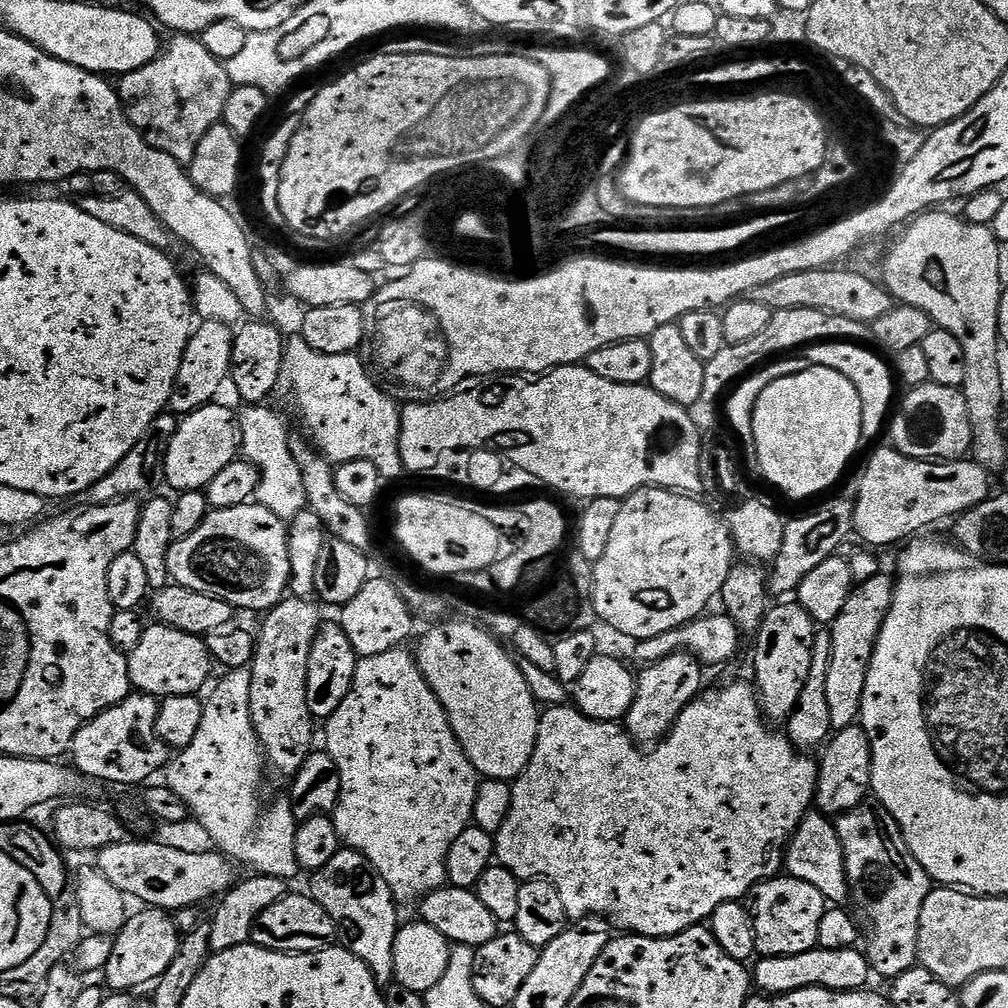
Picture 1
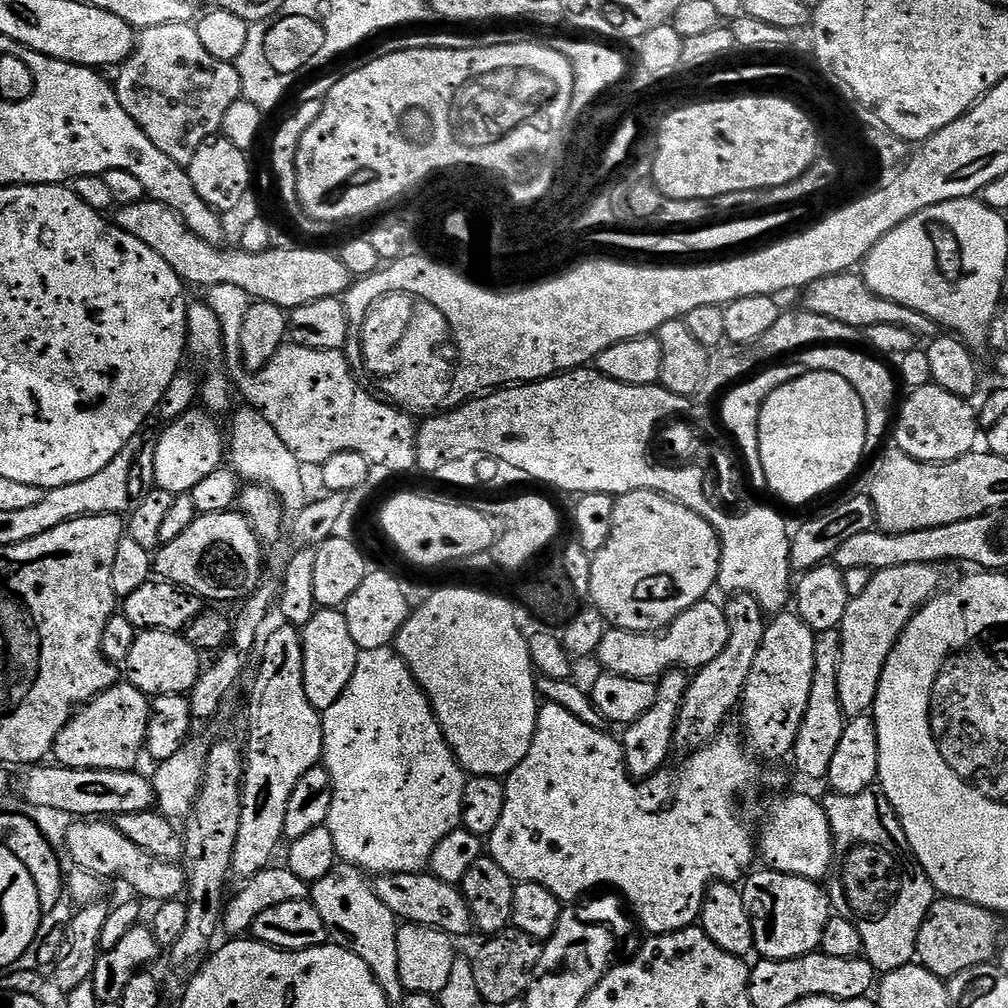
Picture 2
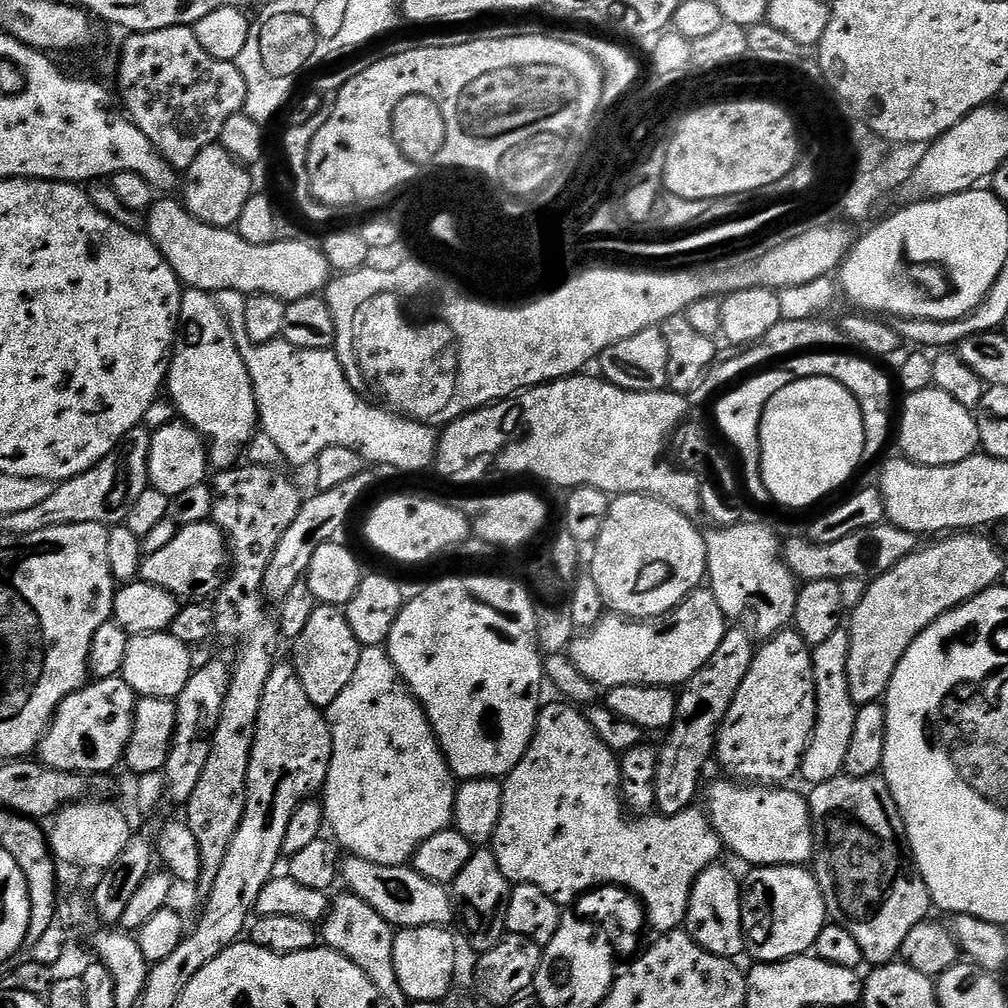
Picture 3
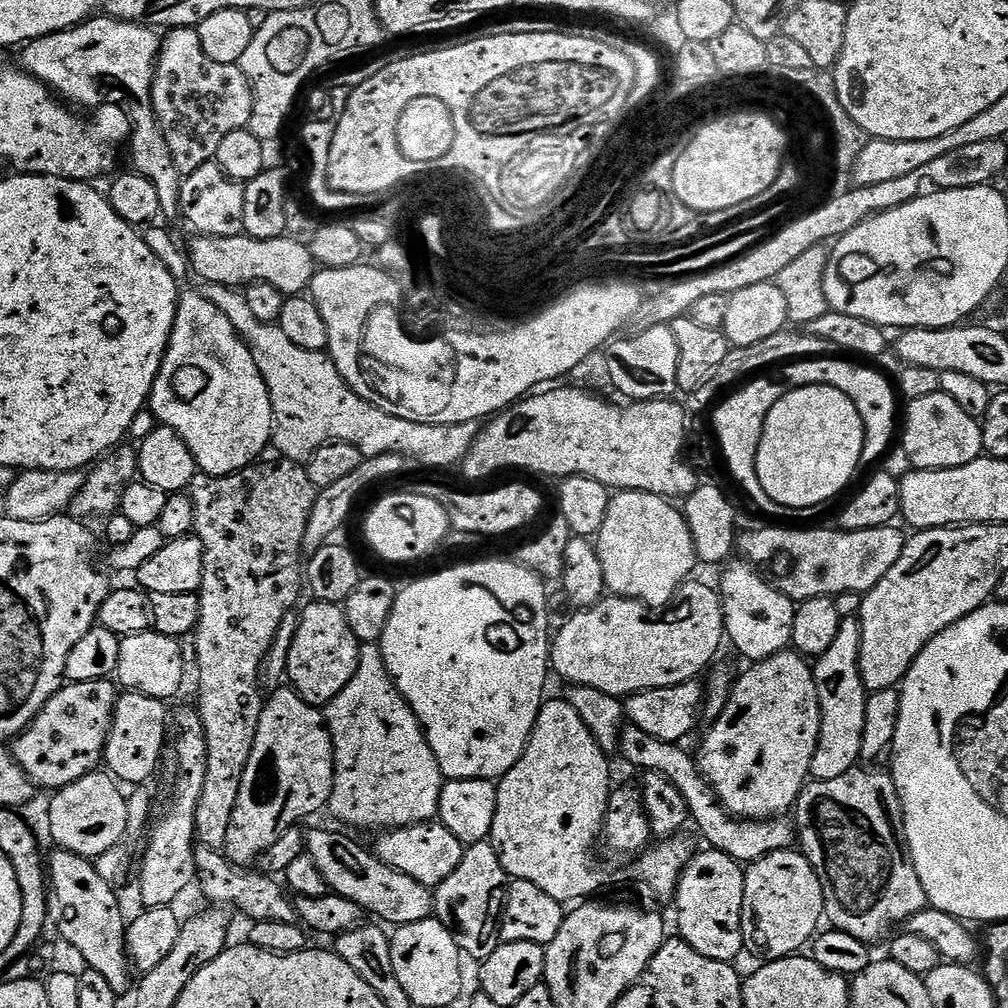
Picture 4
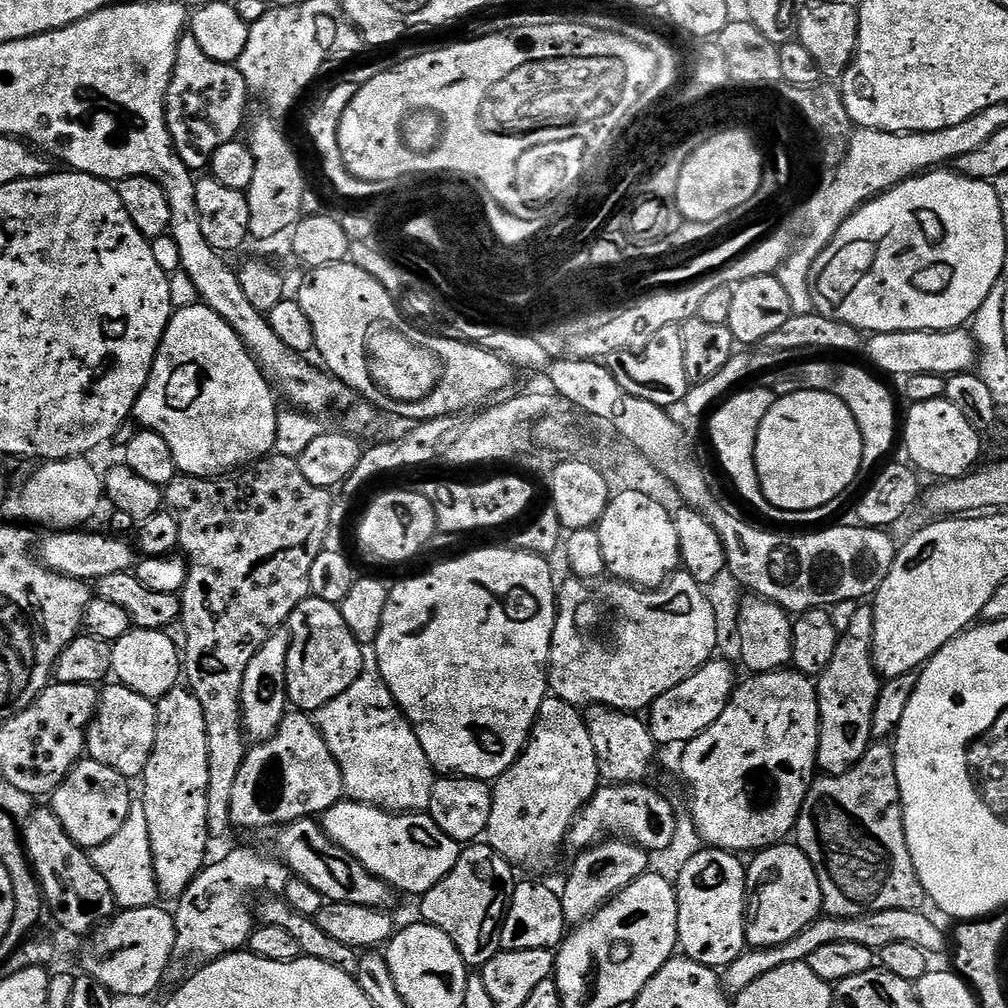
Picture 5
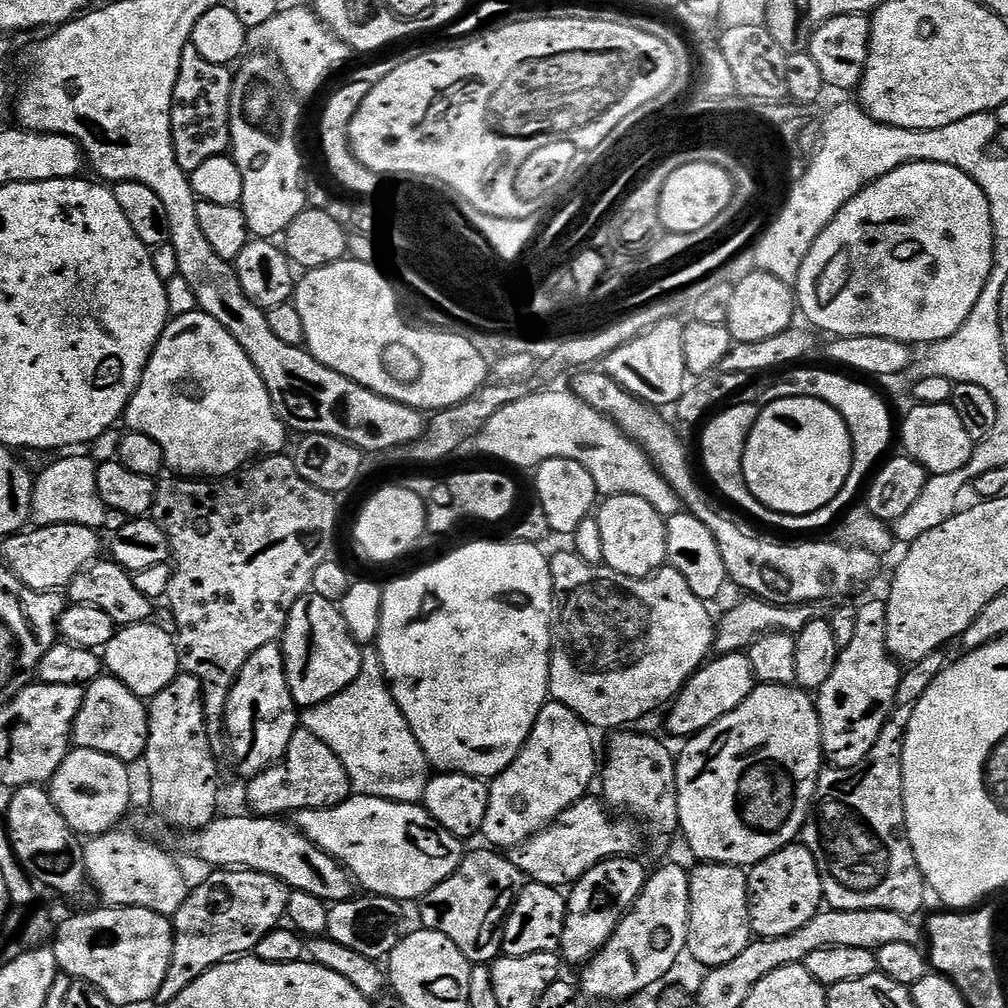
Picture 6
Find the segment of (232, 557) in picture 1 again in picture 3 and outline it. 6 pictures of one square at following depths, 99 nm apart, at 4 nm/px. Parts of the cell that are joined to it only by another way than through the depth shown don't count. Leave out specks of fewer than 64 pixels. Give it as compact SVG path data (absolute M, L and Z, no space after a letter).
M211 522L186 524L162 550L147 553L140 561L139 579L154 586L162 586L178 598L204 602L215 597L224 586L230 560L226 555L226 541L219 528Z

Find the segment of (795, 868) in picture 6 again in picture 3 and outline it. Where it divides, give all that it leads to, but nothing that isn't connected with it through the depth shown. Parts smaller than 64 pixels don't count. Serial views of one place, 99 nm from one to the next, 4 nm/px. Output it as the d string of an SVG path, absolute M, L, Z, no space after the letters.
M804 866L753 867L749 872L752 873L748 877L743 877L740 894L747 955L752 955L753 961L756 962L776 964L779 960L788 960L791 956L803 956L809 950L815 949L818 934L829 919L828 907L815 875Z

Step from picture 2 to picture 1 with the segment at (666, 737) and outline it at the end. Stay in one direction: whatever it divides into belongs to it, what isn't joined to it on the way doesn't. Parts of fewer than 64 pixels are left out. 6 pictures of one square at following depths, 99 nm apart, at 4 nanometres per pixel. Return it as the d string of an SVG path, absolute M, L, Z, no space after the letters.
M681 650L663 656L653 664L645 664L639 670L634 702L630 702L630 710L624 715L622 724L637 745L655 746L667 736L674 722L678 722L682 710L700 695L705 687L705 669L695 656Z

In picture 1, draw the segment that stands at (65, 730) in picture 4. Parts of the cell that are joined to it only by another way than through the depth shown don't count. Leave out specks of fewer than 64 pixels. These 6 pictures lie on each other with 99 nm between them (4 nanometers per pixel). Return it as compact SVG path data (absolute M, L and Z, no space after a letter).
M133 694L85 722L72 739L70 749L76 771L89 781L105 780L108 784L143 785L148 782L143 780L150 779L156 771L159 773L170 760L170 749L156 733L159 709L157 697Z

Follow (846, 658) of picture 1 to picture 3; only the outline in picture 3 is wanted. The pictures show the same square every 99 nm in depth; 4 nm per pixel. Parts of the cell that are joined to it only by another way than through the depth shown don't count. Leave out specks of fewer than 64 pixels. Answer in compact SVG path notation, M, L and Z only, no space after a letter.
M964 530L959 534L948 534L936 538L933 544L917 547L898 566L894 566L886 574L875 577L866 590L866 598L851 609L846 631L850 638L850 654L846 662L846 682L850 682L850 698L857 704L874 704L883 701L888 692L890 678L894 678L894 670L898 670L898 662L902 662L902 654L910 650L910 642L951 608L957 608L967 600L972 600L988 588L995 588L1001 583L1000 575L1004 572L1004 556L995 539L988 540L984 534L972 530Z

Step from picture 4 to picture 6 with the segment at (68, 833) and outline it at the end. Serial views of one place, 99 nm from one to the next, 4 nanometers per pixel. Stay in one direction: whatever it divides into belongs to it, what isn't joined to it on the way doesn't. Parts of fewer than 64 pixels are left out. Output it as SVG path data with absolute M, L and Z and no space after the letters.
M73 747L50 781L54 806L66 818L72 831L84 838L113 831L132 804L132 776L129 765L98 750Z

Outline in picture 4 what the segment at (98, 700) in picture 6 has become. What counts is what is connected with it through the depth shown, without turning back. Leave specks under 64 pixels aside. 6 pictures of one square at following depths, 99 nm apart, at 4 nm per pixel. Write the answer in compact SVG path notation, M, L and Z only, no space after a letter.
M121 691L116 698L116 709L112 712L112 725L108 731L108 741L104 747L103 767L121 785L144 786L156 772L160 764L160 755L165 755L166 741L170 736L170 708L163 700L155 700L141 692Z

